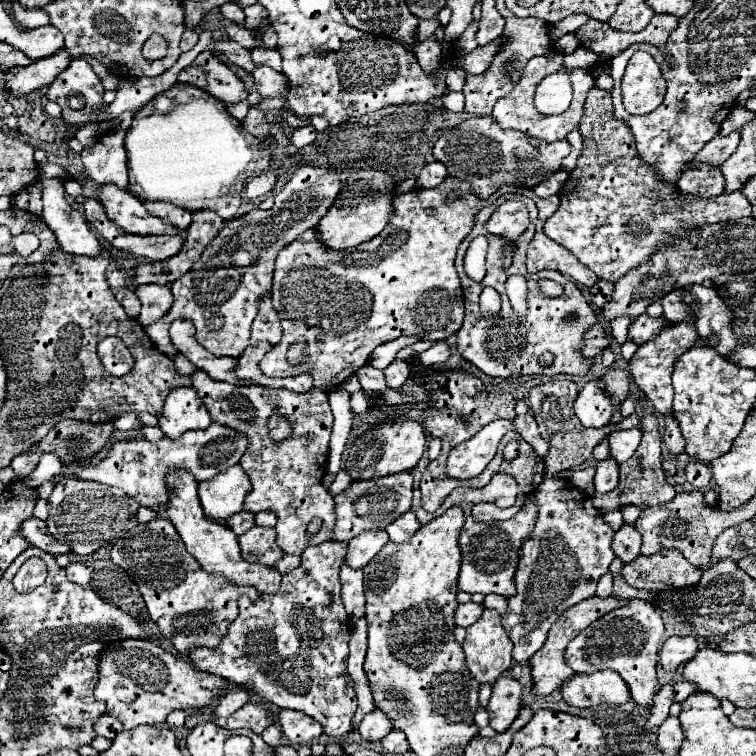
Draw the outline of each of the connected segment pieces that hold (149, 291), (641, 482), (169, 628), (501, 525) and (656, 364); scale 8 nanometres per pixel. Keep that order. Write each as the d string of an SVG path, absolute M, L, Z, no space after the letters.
M144 284L138 286L136 296L142 302L142 312L138 316L138 322L142 326L154 324L154 320L160 320L160 316L166 316L172 308L172 292L168 286L158 284Z
M644 406L642 412L642 442L638 446L638 450L634 452L634 456L630 460L626 460L626 464L620 464L620 484L616 490L608 492L608 494L592 494L592 504L594 508L598 508L600 512L612 512L612 510L620 510L622 506L634 504L640 508L650 508L650 506L660 506L666 504L674 498L674 486L670 486L666 482L666 476L662 472L662 450L660 450L660 426L658 426L658 416L654 410Z
M156 518L150 524L132 528L126 536L126 550L112 548L110 558L134 578L150 618L158 624L164 638L172 640L180 654L196 646L216 648L226 628L238 618L238 598L242 594L248 594L250 600L258 598L254 586L230 584L222 574L204 572L194 556L188 554L176 528L166 518Z
M533 493L527 496L527 502L520 508L520 512L506 520L494 524L482 524L472 518L468 502L460 504L466 514L466 524L460 534L460 550L462 550L462 568L458 578L458 588L462 592L480 592L480 594L500 594L504 598L514 596L514 572L518 564L518 552L530 530L536 522L536 502Z
M688 318L684 322L678 324L668 324L658 336L654 336L652 340L648 340L646 344L642 344L636 354L632 356L632 360L628 362L630 366L630 376L636 382L636 386L648 396L648 400L652 402L652 406L656 408L656 412L660 412L662 416L670 414L672 408L672 372L674 372L674 360L678 360L678 356L682 356L684 352L688 352L690 348L694 348L696 340L698 340L698 330L694 324L694 318Z

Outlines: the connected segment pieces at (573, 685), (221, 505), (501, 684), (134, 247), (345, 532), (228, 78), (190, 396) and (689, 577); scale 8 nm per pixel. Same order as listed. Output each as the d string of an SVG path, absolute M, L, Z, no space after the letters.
M610 670L594 674L574 674L560 688L562 698L574 708L594 708L602 702L624 704L630 698L626 682Z
M232 466L226 472L198 484L198 496L204 514L212 520L226 520L242 510L244 498L250 492L250 478L242 472L242 466Z
M500 676L494 684L486 708L490 716L490 726L496 732L504 732L516 720L520 706L522 706L522 686L514 678Z
M126 234L116 236L110 242L120 252L132 254L136 258L148 258L148 260L168 260L176 256L182 250L184 238L182 236L138 236L138 234Z
M400 472L378 480L354 480L344 492L332 496L336 502L336 516L338 516L332 540L348 542L364 530L386 528L392 520L396 520L400 514L410 510L412 484L414 484L414 478L410 472Z
M210 50L198 54L198 58L180 72L180 84L192 84L214 98L222 100L224 104L246 100L244 82Z
M176 388L168 394L158 422L160 430L176 440L188 430L204 430L212 418L194 388Z
M676 548L654 554L638 556L634 562L624 564L622 578L638 590L666 590L698 584L702 570L688 564L688 560Z

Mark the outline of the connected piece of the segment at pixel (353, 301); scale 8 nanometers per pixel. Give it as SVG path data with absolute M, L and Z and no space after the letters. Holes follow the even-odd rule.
M448 176L448 178L446 178L440 186L436 186L436 188L430 188L430 190L412 190L412 192L408 192L408 194L402 194L402 196L392 198L392 210L394 210L394 214L392 214L390 222L386 224L386 228L384 228L376 238L372 238L372 240L368 240L368 242L364 242L364 244L360 244L360 246L356 246L356 248L344 250L344 252L334 252L334 250L324 248L324 246L318 242L316 230L306 230L306 232L302 232L292 244L288 244L288 246L278 254L278 258L276 258L276 266L274 266L274 288L272 288L272 290L274 290L274 296L272 296L274 308L278 310L278 316L280 316L280 320L282 320L284 334L282 334L282 340L262 358L260 370L262 370L266 376L274 376L274 378L298 376L298 374L308 372L308 374L312 374L312 378L314 378L314 388L318 388L318 390L330 390L332 386L342 384L342 382L344 382L348 376L352 376L360 366L364 366L364 364L368 362L372 350L374 350L376 346L384 344L384 342L396 340L396 338L400 338L400 336L422 336L422 338L426 338L426 340L436 342L436 340L446 340L450 334L458 332L460 326L462 326L462 320L464 320L464 298L462 298L460 278L458 278L456 268L454 268L456 250L458 250L458 246L462 244L462 240L472 232L476 214L478 214L484 206L494 204L494 200L496 200L498 196L502 196L502 194L506 194L506 192L512 192L512 190L504 190L504 186L502 186L492 198L480 200L480 198L476 198L472 192L468 192L468 186L470 186L468 182ZM452 192L458 192L458 200L448 202L446 198L448 198ZM298 336L308 336L310 362L308 362L308 364L302 364L302 366L298 366L298 368L294 368L294 366L290 366L290 364L286 362L286 352L288 352L288 348L292 346L292 342L294 342Z

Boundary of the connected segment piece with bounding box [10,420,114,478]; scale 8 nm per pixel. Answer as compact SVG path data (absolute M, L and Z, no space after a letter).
M60 420L34 448L17 455L10 463L10 467L16 472L18 478L24 478L36 468L40 457L48 452L58 454L58 458L64 464L82 464L82 460L108 448L112 442L114 442L114 424L112 422L92 424L92 422L78 422L78 420Z

